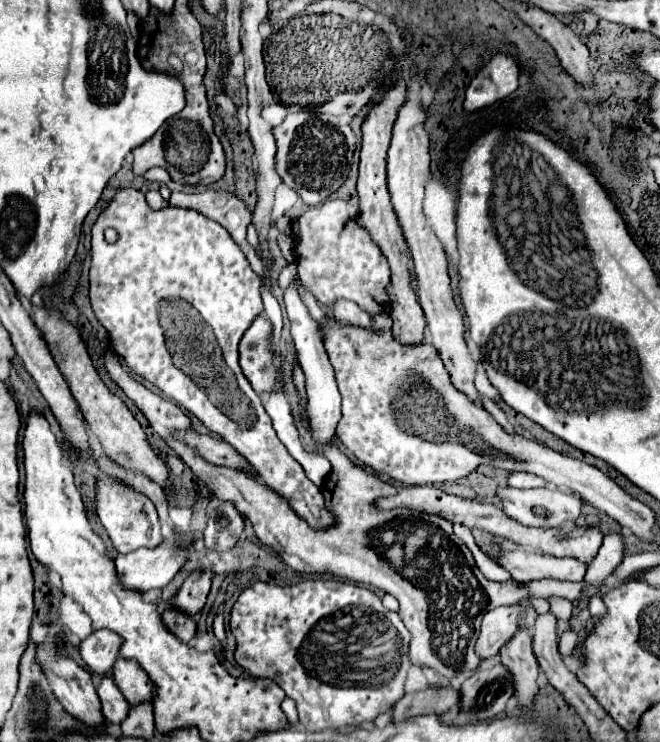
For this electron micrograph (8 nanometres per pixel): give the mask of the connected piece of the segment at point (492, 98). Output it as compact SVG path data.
M496 54L470 82L462 108L464 112L488 108L496 102L502 102L516 88L518 88L516 60L506 54Z

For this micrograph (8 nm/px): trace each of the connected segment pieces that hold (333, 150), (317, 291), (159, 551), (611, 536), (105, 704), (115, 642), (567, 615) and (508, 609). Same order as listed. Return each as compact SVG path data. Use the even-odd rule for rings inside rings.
M294 112L272 132L278 144L276 170L282 180L300 194L304 204L314 206L324 202L346 182L356 148L356 136L348 124L330 114Z
M328 200L322 206L310 208L298 218L300 234L296 244L296 262L302 284L316 296L322 304L332 304L338 298L354 300L368 314L386 312L386 284L388 284L388 262L364 228L356 222L350 206L344 200ZM314 224L314 236L312 236ZM360 262L372 270L358 270Z
M172 538L170 544L162 542L160 546L148 550L136 550L130 554L120 554L116 558L116 574L120 584L128 590L146 592L152 588L164 588L188 560L188 550L178 548Z
M608 532L604 536L604 542L602 542L600 550L598 550L598 556L592 560L592 564L588 566L588 572L582 580L586 584L586 588L578 596L578 612L584 610L590 602L590 598L592 598L592 594L596 594L604 586L606 578L622 562L622 556L624 556L622 536L616 534L616 532Z
M104 676L96 688L100 704L102 704L102 714L108 722L112 724L120 724L124 714L128 712L128 702L122 698L118 686L114 684L114 680L110 676Z
M94 630L86 640L82 640L80 656L90 672L106 674L118 656L118 648L120 636L110 630Z
M554 596L554 598L550 598L550 612L552 612L552 614L560 614L558 618L564 618L564 620L570 622L572 615L572 602Z
M512 604L500 606L488 612L482 620L482 630L476 642L476 652L480 658L498 654L498 650L518 632L520 618L526 614L526 606Z

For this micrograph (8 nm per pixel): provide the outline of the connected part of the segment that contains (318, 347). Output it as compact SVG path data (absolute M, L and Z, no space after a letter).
M290 286L284 292L284 302L286 302L286 312L292 324L292 336L294 336L294 344L296 344L296 352L298 352L298 360L302 364L302 370L306 374L306 390L308 390L308 414L310 414L310 422L312 422L312 438L318 444L328 444L328 440L334 436L336 424L340 420L340 392L336 388L336 380L334 380L334 370L332 364L326 356L320 332L318 332L318 322L312 320L308 316L306 306L302 304L298 292L294 286Z

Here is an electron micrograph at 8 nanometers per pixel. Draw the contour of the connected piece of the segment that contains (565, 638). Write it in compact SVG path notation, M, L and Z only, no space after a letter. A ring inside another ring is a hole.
M571 629L564 632L559 639L558 649L561 655L568 656L571 654L573 648L578 641L578 636ZM569 641L573 641L574 645L569 644Z

